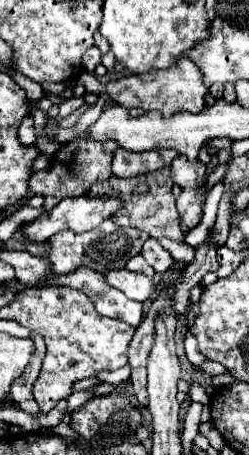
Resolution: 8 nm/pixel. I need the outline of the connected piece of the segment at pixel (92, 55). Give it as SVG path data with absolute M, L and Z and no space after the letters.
M91 46L91 48L83 54L83 68L85 68L87 72L95 72L95 68L97 68L99 62L101 62L101 52L99 52L97 46Z

